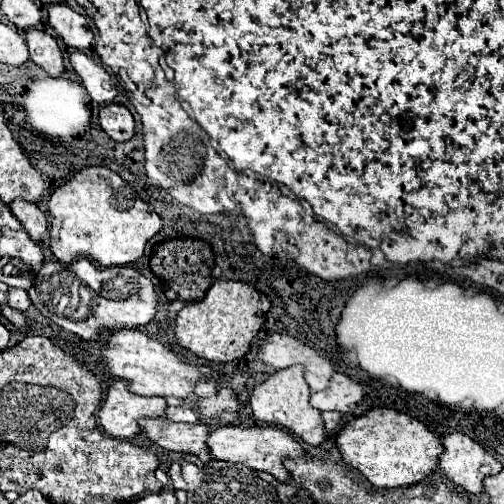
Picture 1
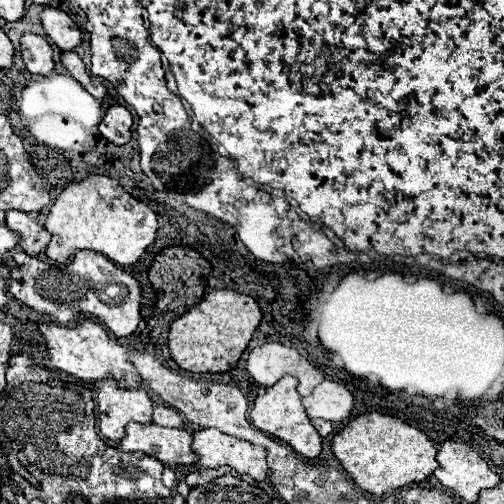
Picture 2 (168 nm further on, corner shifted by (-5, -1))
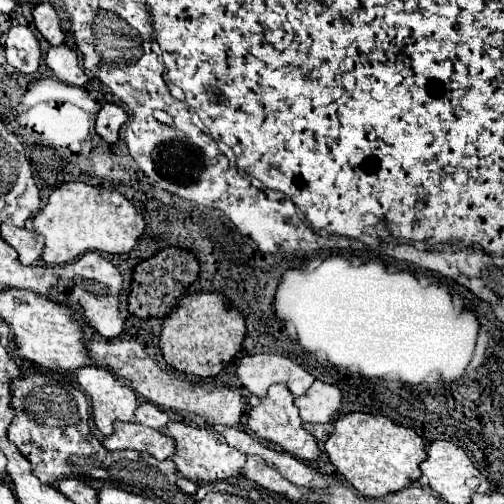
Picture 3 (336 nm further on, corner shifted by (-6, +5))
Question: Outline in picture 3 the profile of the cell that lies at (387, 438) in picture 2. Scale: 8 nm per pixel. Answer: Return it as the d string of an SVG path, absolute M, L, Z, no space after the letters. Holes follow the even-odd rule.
M352 412L334 422L334 432L326 440L326 452L330 462L336 466L336 470L364 496L370 498L380 498L386 496L388 492L398 492L400 488L406 488L408 484L416 482L422 472L420 472L420 462L426 458L426 444L422 436L418 436L412 428L404 428L396 422L392 422L386 416L380 414L364 414L364 412Z

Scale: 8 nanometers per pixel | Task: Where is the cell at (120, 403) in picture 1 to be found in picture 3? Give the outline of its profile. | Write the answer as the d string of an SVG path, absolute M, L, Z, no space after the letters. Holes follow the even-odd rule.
M86 366L74 372L80 388L92 400L92 414L96 428L110 436L116 420L134 420L134 412L140 406L138 394L112 372L100 366Z

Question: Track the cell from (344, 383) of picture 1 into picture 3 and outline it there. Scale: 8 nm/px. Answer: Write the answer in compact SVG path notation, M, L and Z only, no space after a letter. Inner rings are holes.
M316 380L304 396L294 400L294 404L304 422L334 422L342 404L342 392L338 386Z

